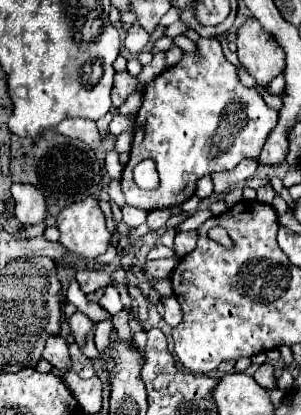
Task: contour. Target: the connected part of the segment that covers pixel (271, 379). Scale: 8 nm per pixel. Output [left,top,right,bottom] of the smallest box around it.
[253,361,275,389]

